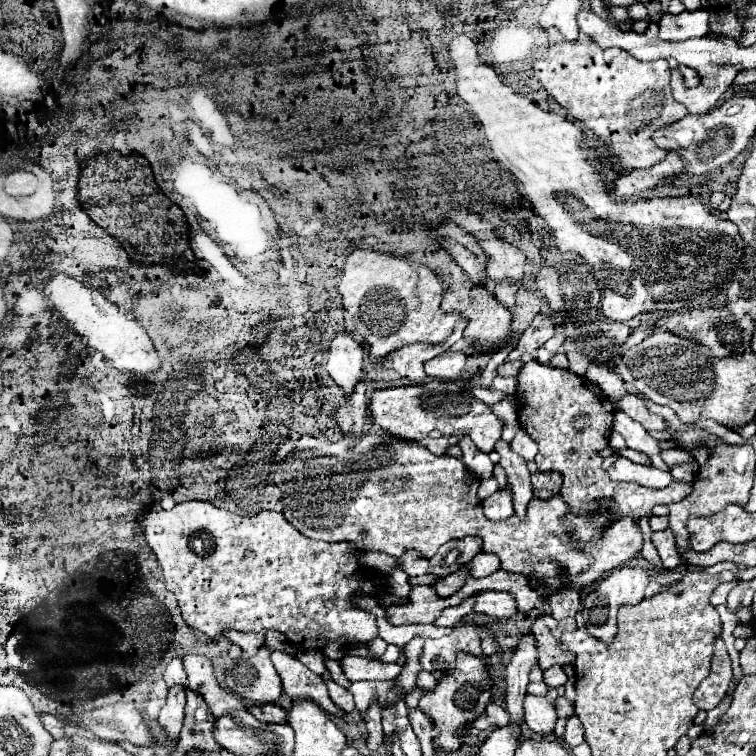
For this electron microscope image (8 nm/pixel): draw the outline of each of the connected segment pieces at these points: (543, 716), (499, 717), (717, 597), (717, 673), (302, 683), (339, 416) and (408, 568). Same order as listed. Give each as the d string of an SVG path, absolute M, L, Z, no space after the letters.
M526 694L524 698L524 720L526 726L536 732L538 736L550 736L554 732L556 724L556 708L552 702L548 702L546 696L532 696Z
M490 702L488 708L484 710L484 716L476 718L474 724L470 724L466 730L472 730L472 728L476 728L476 730L494 730L494 728L504 726L504 724L508 724L506 710L502 706L498 706L496 702Z
M724 582L724 584L720 584L720 586L712 592L712 596L710 596L710 604L712 604L712 606L724 604L724 602L726 602L726 596L728 596L728 592L732 590L734 584L736 584L736 582Z
M716 636L714 656L712 656L712 664L710 664L710 674L698 686L696 696L694 696L696 698L696 706L700 710L706 710L706 712L712 710L712 708L716 708L722 702L722 698L726 696L730 680L732 680L730 656L726 652L724 640L720 636Z
M274 650L270 652L270 660L278 672L278 676L282 678L282 690L292 696L292 698L308 698L314 700L324 712L334 714L334 716L346 716L346 712L342 712L328 696L328 688L322 682L320 676L316 676L314 672L310 672L304 664L300 664L300 660L292 658L286 652Z
M366 382L356 386L352 396L344 396L342 404L336 412L336 424L344 434L362 434L362 426L366 422Z
M408 552L406 556L402 556L398 562L400 562L398 566L400 566L408 576L428 574L428 570L430 570L430 562L424 560L424 558L416 558L416 556L412 556L412 552Z

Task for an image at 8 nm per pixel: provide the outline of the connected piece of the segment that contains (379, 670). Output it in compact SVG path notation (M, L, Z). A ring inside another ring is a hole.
M344 654L340 660L342 672L350 682L358 680L392 680L400 674L398 664L384 664L374 658L362 658L362 656L350 656Z

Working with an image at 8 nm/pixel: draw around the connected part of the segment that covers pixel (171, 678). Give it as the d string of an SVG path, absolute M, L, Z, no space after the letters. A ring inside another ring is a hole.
M174 658L170 660L170 664L164 668L164 680L168 686L174 686L174 684L188 684L186 682L186 672L184 672L184 666L182 666L182 660L180 658Z

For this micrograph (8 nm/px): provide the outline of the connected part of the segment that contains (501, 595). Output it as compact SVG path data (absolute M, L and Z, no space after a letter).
M484 592L484 594L478 594L474 612L486 614L496 620L506 620L506 618L512 618L518 612L518 608L514 598L508 592Z

